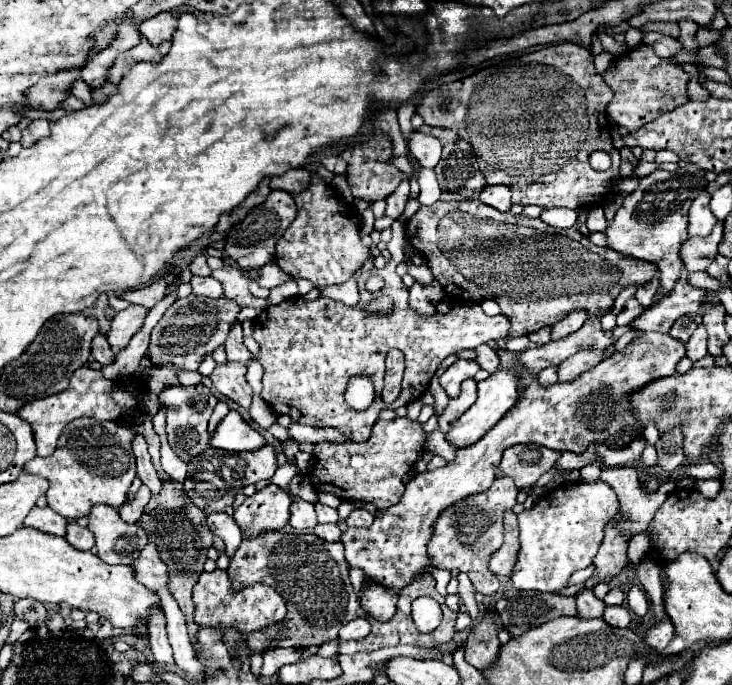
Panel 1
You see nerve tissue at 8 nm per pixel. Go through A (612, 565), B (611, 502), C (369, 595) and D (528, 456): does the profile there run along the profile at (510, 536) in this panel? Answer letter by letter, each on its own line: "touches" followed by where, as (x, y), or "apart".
A: apart
B: touches (519, 544)
C: apart
D: apart

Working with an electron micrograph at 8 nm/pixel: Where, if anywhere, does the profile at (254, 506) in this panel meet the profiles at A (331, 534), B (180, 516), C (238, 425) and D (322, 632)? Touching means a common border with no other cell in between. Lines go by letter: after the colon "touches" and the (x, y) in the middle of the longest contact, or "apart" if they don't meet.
A: apart
B: apart
C: apart
D: touches (261, 535)

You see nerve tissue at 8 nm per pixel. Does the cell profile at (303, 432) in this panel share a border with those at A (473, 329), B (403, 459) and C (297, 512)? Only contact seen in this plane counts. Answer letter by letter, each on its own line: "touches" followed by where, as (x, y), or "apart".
A: touches (321, 427)
B: touches (330, 441)
C: apart

